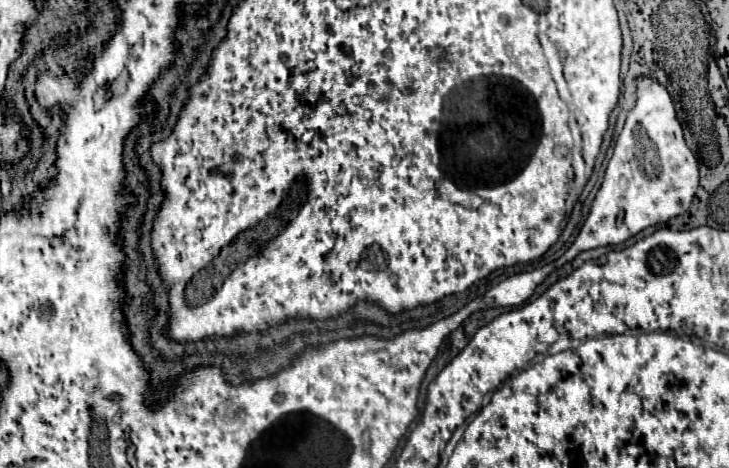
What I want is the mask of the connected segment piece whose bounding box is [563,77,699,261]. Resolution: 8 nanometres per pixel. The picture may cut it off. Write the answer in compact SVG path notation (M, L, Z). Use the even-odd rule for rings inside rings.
M645 77L637 81L637 97L639 99L635 107L629 111L625 127L615 143L613 157L607 165L601 189L591 205L591 213L585 225L581 227L575 243L563 254L567 255L567 261L575 259L581 251L603 247L603 245L619 245L629 237L637 235L639 231L643 231L645 227L669 221L671 217L685 213L695 197L699 185L699 169L697 169L699 161L695 153L691 153L689 147L685 145L681 123L675 117L675 107L671 103L669 93L653 77Z

